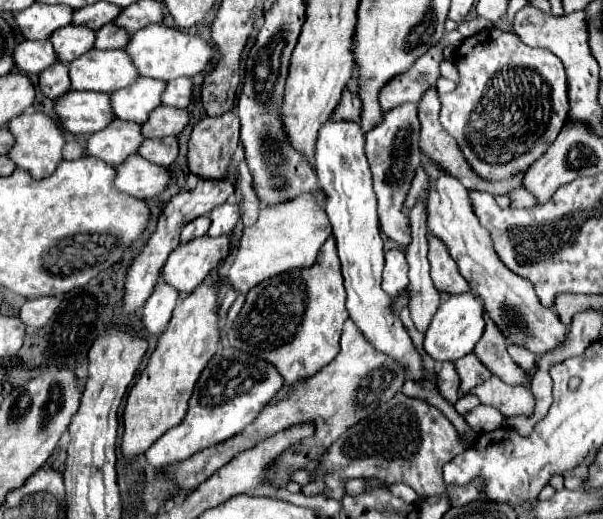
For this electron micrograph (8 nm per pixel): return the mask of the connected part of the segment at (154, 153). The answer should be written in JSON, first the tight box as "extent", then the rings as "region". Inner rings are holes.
{"extent":[138,136,178,166],"region":[[[166,136],[166,138],[152,138],[144,140],[138,148],[138,154],[146,158],[152,164],[158,166],[170,166],[176,156],[178,156],[178,142],[176,136]]]}

